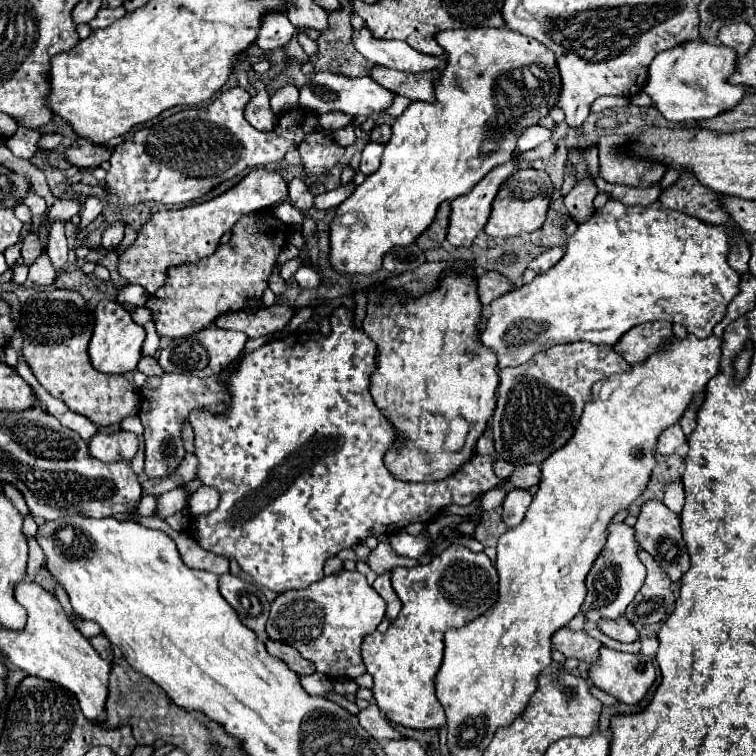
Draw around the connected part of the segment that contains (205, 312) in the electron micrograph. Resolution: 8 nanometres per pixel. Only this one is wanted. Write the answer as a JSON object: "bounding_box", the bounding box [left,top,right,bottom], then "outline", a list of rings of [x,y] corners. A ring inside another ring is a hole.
{"bounding_box":[146,207,288,337],"outline":[[[274,207],[262,211],[260,215],[248,215],[242,217],[242,221],[238,221],[232,229],[232,239],[224,245],[218,245],[218,249],[210,255],[204,257],[192,265],[176,265],[172,269],[168,269],[168,277],[164,281],[164,285],[148,297],[146,301],[146,309],[152,311],[152,321],[156,325],[156,331],[160,337],[190,337],[194,333],[200,333],[202,329],[206,329],[208,325],[212,325],[216,321],[216,317],[224,315],[224,313],[232,313],[232,311],[240,311],[244,307],[246,297],[262,297],[264,289],[268,287],[268,279],[272,273],[272,267],[282,251],[282,247],[286,245],[288,239],[288,225],[284,225],[282,221],[276,219],[274,215]]]}

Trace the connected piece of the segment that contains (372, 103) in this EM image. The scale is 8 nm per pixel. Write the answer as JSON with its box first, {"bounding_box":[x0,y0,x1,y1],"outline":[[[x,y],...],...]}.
{"bounding_box":[300,71,396,115],"outline":[[[316,71],[310,75],[306,85],[300,87],[300,105],[316,111],[318,115],[326,113],[326,111],[334,111],[334,109],[348,113],[348,115],[384,113],[388,109],[388,105],[392,105],[392,97],[396,97],[396,93],[392,93],[390,89],[384,89],[370,75],[350,79],[344,75],[330,73],[330,71]]]}

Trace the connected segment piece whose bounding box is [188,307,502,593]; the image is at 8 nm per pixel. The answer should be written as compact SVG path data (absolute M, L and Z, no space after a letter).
M344 307L336 309L334 315L330 317L330 325L332 331L328 337L316 333L316 335L308 335L308 333L292 333L282 341L270 341L268 345L262 345L260 349L248 353L242 363L238 365L238 369L232 373L232 377L228 379L228 393L232 393L232 405L228 405L228 413L208 413L208 409L196 409L196 413L190 413L188 421L194 429L194 455L198 459L198 469L196 475L200 479L200 483L214 487L220 493L220 505L204 515L194 517L192 521L192 539L204 549L210 551L214 555L222 555L228 561L234 559L240 569L244 573L248 573L258 585L272 589L276 593L284 593L288 589L306 589L308 585L320 581L324 577L322 567L326 563L326 559L334 557L338 551L342 549L350 549L358 543L364 543L368 537L372 535L392 535L400 529L404 529L410 523L418 523L418 521L430 521L430 517L434 517L442 507L446 505L470 505L478 495L486 493L488 489L496 487L498 483L502 483L502 479L498 479L492 471L492 457L484 457L474 453L474 457L452 477L438 481L438 483L404 483L404 481L396 481L388 469L382 463L384 453L388 451L388 447L394 443L394 429L392 425L384 419L384 415L380 413L380 409L374 405L370 393L368 393L368 385L370 385L370 373L374 371L374 357L376 357L376 347L374 343L368 339L368 335L360 329L354 329L352 325L352 313Z

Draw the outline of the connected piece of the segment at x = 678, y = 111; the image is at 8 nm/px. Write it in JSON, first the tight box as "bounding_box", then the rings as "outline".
{"bounding_box":[644,41,744,123],"outline":[[[690,41],[674,49],[666,49],[654,57],[648,69],[648,81],[644,93],[648,93],[656,109],[676,123],[712,119],[724,111],[730,111],[744,95],[744,87],[726,83],[734,71],[736,53],[724,45],[710,45],[702,41]]]}

